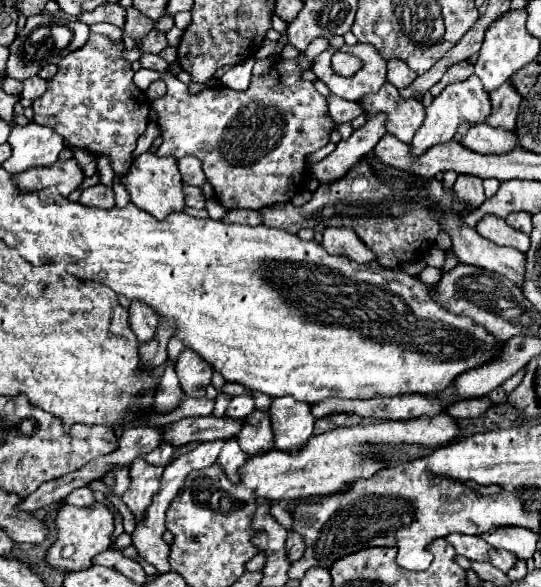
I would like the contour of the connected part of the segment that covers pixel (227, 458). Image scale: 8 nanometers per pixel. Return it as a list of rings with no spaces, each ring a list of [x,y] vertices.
[[[228,438],[218,456],[218,464],[224,468],[224,474],[232,484],[240,482],[240,468],[246,464],[246,460],[248,460],[248,454],[240,450],[240,446],[236,444],[236,438]]]

